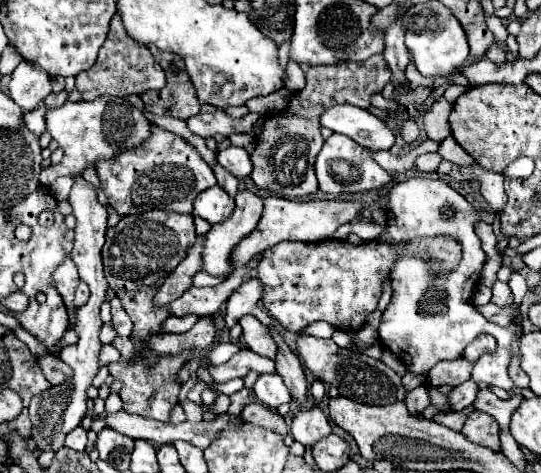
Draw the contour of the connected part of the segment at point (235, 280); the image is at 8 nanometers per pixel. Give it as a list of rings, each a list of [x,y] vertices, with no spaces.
[[[261,252],[259,256],[255,256],[255,258],[251,258],[251,260],[247,262],[247,266],[235,268],[235,270],[225,278],[225,282],[221,282],[221,284],[215,286],[215,288],[195,288],[195,286],[193,286],[193,288],[187,290],[183,296],[179,296],[175,302],[169,304],[169,312],[171,312],[173,316],[187,316],[187,314],[195,314],[195,316],[199,316],[199,318],[203,318],[203,316],[213,316],[213,314],[221,308],[221,304],[233,294],[233,290],[241,286],[243,276],[245,276],[247,272],[251,272],[251,270],[257,268],[259,258],[263,258],[263,252]]]

